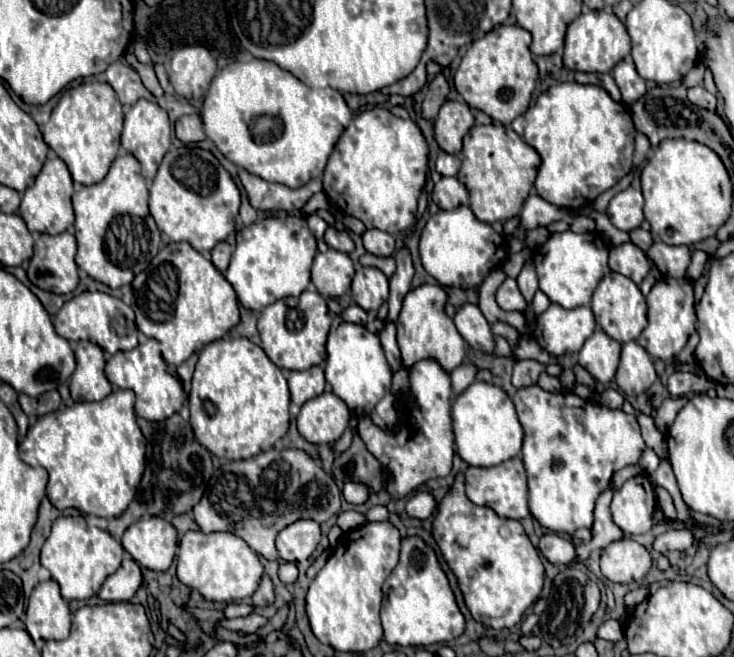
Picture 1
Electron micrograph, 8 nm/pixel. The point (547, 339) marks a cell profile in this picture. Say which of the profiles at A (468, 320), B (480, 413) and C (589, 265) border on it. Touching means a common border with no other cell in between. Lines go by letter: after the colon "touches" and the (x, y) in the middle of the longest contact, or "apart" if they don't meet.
A: apart
B: apart
C: touches (569, 308)

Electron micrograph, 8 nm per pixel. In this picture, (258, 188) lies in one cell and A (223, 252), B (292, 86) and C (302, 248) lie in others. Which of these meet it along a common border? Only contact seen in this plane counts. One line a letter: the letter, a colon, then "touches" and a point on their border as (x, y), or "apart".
A: apart
B: touches (275, 182)
C: touches (291, 214)

